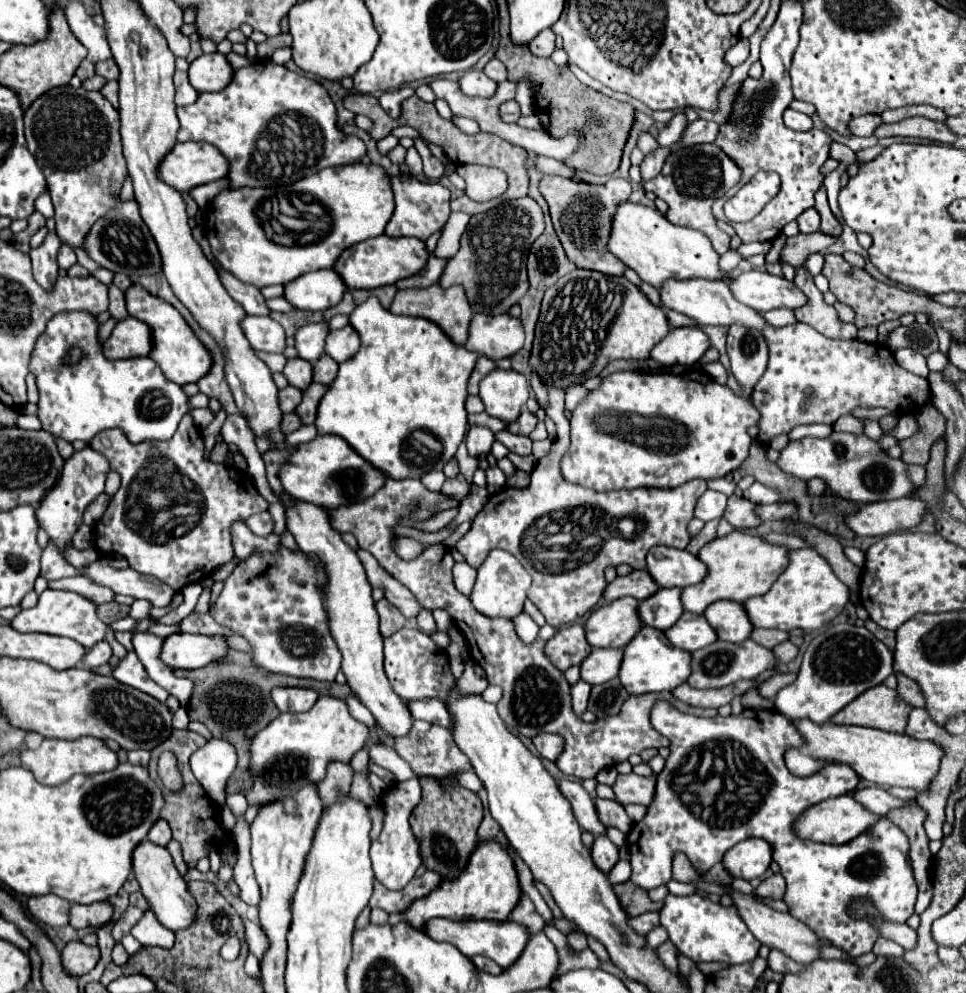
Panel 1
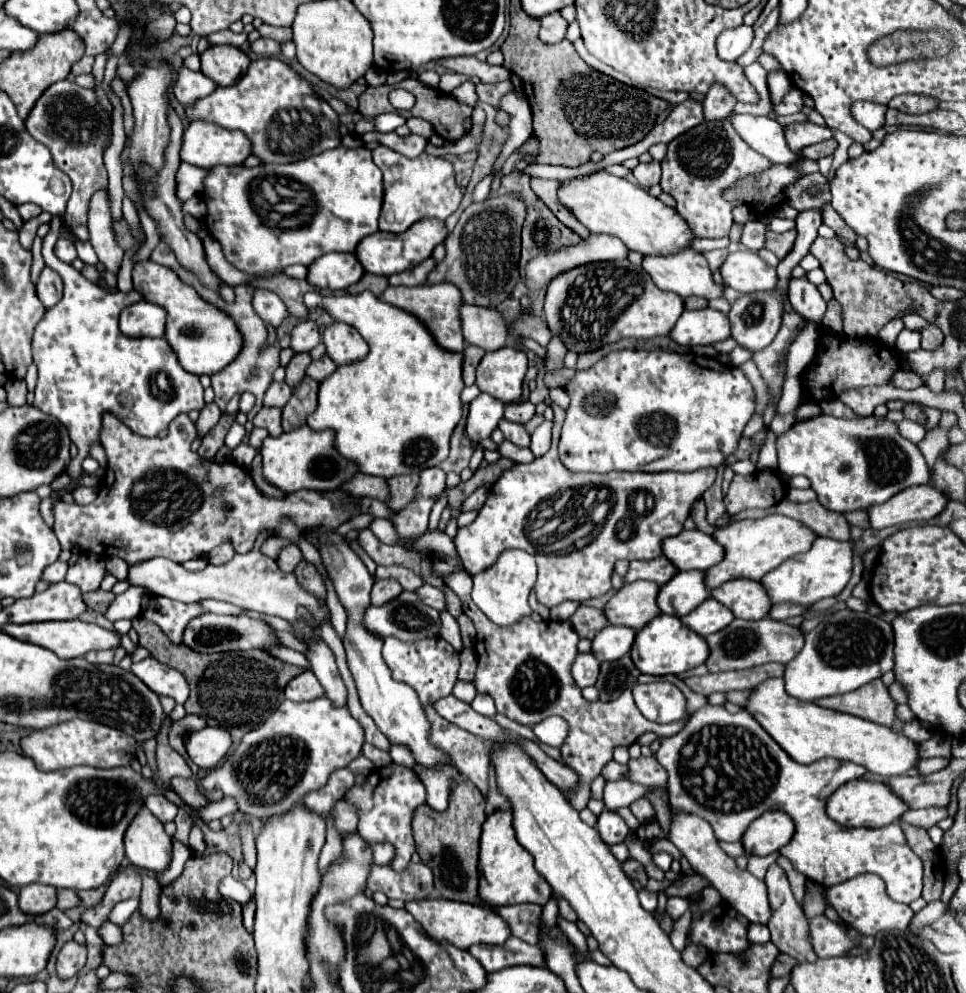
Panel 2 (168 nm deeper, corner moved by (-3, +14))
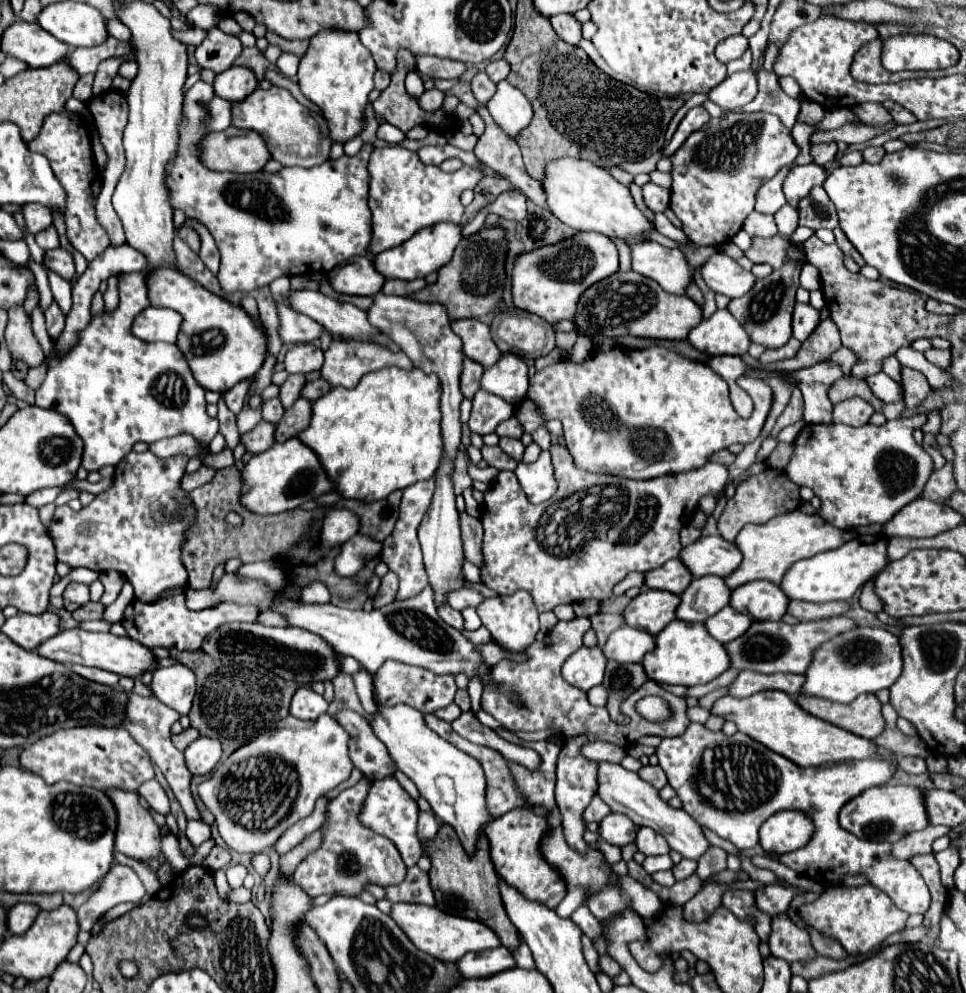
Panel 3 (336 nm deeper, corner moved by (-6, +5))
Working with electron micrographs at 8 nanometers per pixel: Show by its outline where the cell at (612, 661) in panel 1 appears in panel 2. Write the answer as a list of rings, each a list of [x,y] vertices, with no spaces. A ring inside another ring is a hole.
[[[606,626],[592,640],[592,654],[598,662],[614,662],[630,652],[636,632],[626,626]]]

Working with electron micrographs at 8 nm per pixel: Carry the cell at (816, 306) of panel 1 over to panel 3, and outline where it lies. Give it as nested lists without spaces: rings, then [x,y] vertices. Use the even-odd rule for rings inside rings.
[[[797,303],[793,311],[793,337],[805,341],[813,333],[813,327],[817,327],[819,321],[821,321],[819,311],[815,311],[811,305]]]

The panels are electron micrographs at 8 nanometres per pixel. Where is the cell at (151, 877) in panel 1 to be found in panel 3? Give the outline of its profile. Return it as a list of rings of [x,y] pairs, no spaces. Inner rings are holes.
[[[109,789],[105,795],[117,807],[115,849],[143,861],[157,857],[161,853],[161,831],[151,813],[139,803],[139,795],[117,789]]]

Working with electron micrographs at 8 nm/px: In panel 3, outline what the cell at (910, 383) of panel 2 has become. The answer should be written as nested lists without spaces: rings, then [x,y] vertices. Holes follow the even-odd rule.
[[[877,373],[877,375],[867,377],[867,383],[869,383],[869,389],[873,391],[873,395],[885,403],[893,403],[901,397],[899,385],[891,377],[887,377],[885,373]]]

